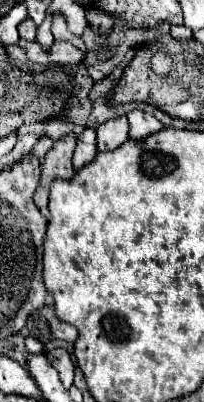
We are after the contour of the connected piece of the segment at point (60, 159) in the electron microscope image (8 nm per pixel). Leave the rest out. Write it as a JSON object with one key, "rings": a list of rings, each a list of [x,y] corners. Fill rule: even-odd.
{"rings":[[[68,133],[64,137],[60,137],[58,141],[54,141],[52,149],[46,153],[46,159],[42,163],[42,177],[40,177],[40,185],[34,193],[34,203],[38,205],[38,209],[48,217],[48,191],[50,191],[50,183],[54,179],[70,179],[74,175],[74,167],[72,167],[72,153],[76,147],[76,135]]]}

